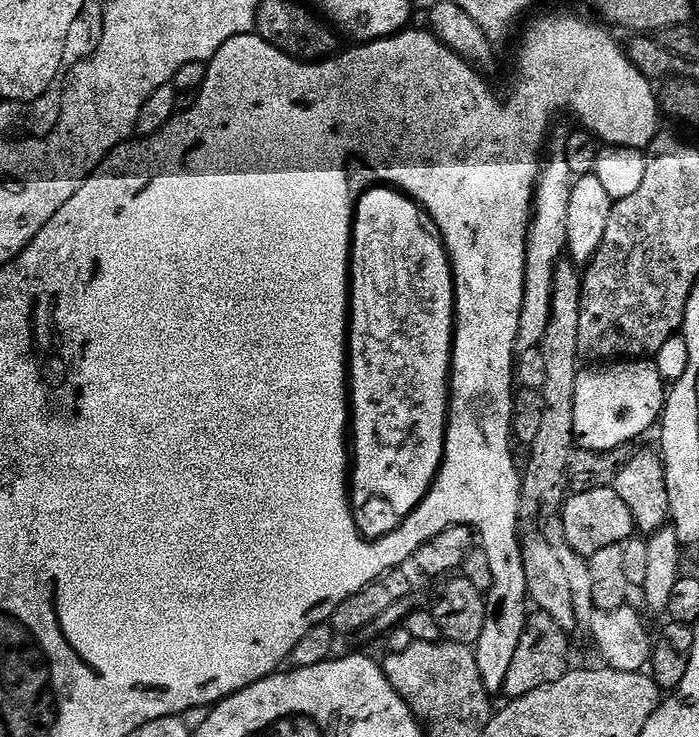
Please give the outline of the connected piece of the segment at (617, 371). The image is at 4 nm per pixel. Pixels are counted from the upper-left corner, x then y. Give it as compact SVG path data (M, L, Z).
M624 358L619 362L608 362L603 366L588 366L580 371L578 374L578 382L574 386L574 434L578 441L579 447L586 450L594 450L601 452L602 450L614 450L615 448L625 447L629 442L628 440L636 440L648 427L655 425L660 419L660 412L664 408L664 398L666 395L666 382L658 374L655 363L648 358Z

